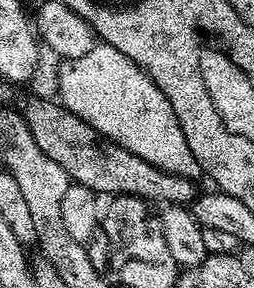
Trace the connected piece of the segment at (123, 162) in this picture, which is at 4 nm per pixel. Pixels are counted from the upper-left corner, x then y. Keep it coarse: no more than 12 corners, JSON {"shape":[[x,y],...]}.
{"shape":[[28,98],[38,148],[97,196],[187,207],[197,183]]}

